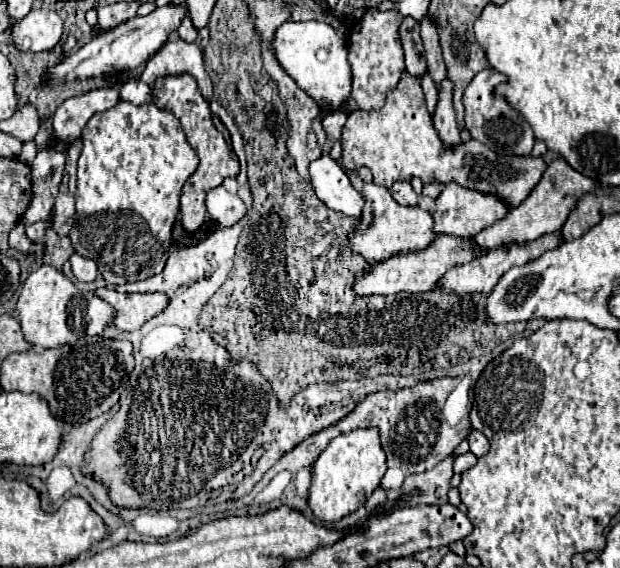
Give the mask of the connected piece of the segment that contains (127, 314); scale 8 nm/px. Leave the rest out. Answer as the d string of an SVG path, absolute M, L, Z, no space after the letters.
M99 288L95 294L115 308L113 326L121 330L139 330L169 304L167 294L119 294L109 288Z

